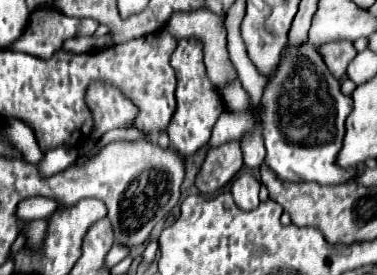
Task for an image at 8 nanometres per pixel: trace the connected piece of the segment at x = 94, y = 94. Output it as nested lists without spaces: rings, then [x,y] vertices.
[[[101,81],[89,87],[87,103],[93,111],[93,119],[95,119],[93,135],[97,139],[109,129],[131,125],[133,117],[137,115],[137,107],[133,103],[129,103],[115,87]]]

